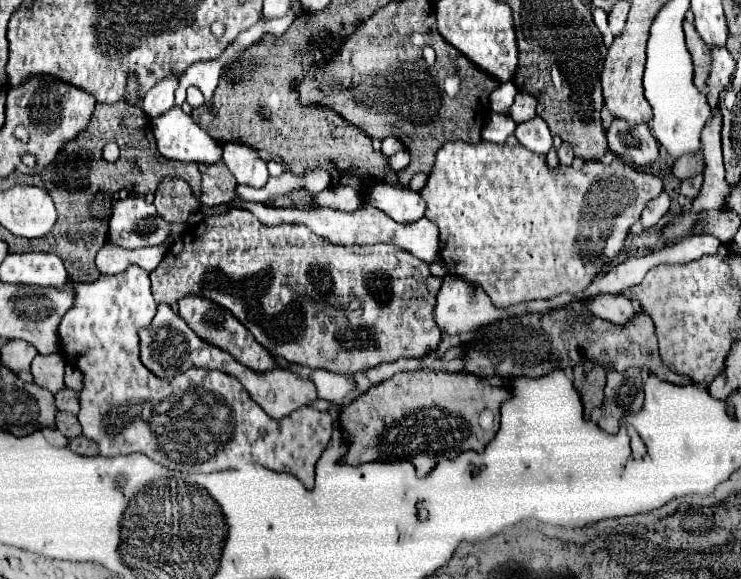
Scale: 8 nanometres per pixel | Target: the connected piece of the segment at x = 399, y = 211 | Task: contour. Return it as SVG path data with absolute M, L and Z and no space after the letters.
M377 183L365 197L365 201L389 215L397 223L413 223L423 217L425 201L419 193L409 191L409 187Z

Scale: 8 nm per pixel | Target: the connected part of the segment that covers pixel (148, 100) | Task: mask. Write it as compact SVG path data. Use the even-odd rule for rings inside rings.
M169 75L169 79L157 83L155 87L151 87L145 97L143 97L143 111L147 117L159 117L163 113L167 113L173 105L173 93L177 89L179 79L173 79L173 75Z

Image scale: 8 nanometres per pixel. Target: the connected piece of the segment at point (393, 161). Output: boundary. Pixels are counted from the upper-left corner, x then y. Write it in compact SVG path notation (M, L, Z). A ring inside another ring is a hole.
M401 149L401 151L397 151L395 155L391 155L391 157L389 157L389 161L387 161L387 167L389 167L393 173L399 173L399 171L403 171L403 169L409 165L409 161L411 161L411 157L409 157L409 151Z

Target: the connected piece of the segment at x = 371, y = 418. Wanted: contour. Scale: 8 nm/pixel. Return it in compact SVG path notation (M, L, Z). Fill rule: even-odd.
M429 369L395 373L393 377L381 381L379 385L373 385L369 391L355 397L349 405L345 405L345 411L341 409L341 429L351 441L349 453L343 461L349 465L359 465L379 461L379 457L403 457L415 465L417 475L427 475L441 459L455 459L467 449L481 453L485 449L485 443L493 439L499 429L499 405L509 399L509 395L509 389L491 387L479 377L465 373L443 373Z

